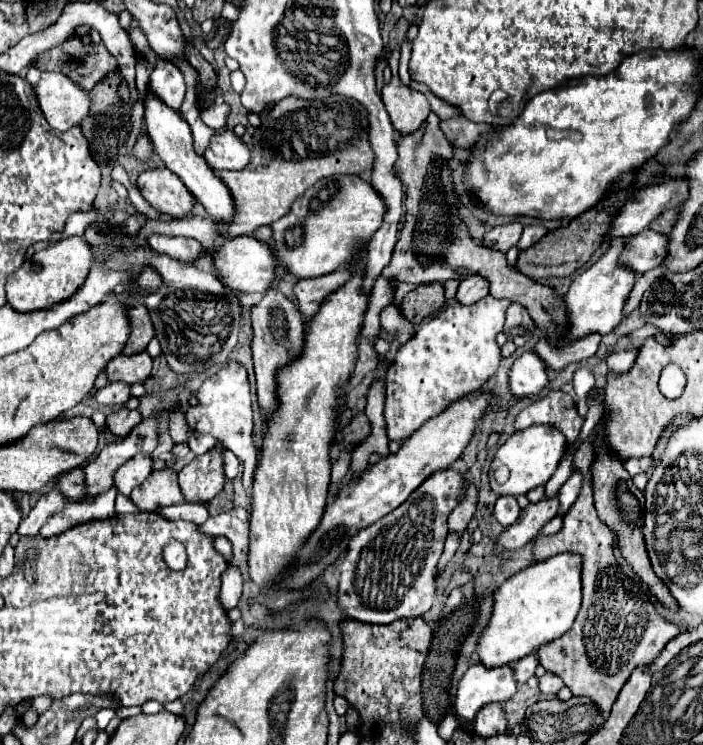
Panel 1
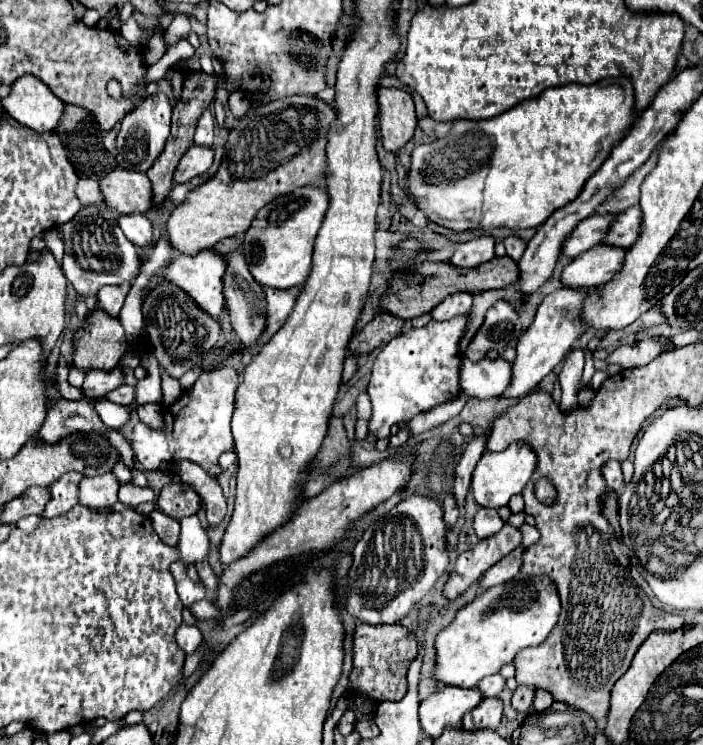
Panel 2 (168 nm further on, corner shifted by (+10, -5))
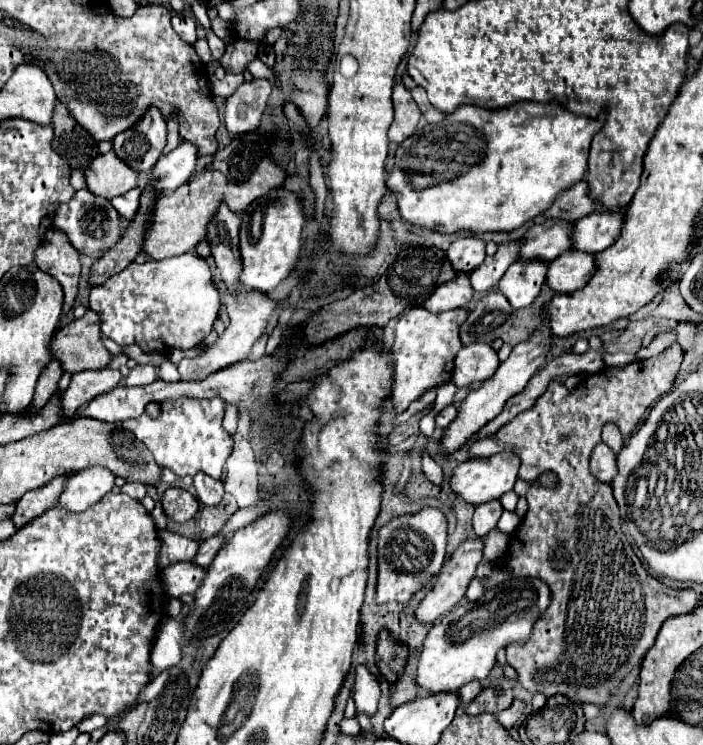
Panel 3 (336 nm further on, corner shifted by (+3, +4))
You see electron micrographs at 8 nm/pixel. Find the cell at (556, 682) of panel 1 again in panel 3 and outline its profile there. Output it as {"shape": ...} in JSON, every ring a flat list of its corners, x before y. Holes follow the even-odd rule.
{"shape":[[515,699,509,709,497,713,495,717,497,717,497,721,507,729,507,727,513,727,513,725,519,721,519,717,523,715,523,711,525,711,525,701,523,701,523,699]]}

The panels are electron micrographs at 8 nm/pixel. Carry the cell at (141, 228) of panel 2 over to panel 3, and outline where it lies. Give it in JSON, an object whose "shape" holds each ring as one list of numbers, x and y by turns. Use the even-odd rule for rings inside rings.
{"shape":[[135,187,133,191,129,191,127,195,121,195,121,197,115,197,113,201,111,201,111,205,119,211,119,215,121,217,125,217,125,219,133,219,135,217,135,213,137,213,137,209,139,209,139,197,141,197,141,189,139,187]]}

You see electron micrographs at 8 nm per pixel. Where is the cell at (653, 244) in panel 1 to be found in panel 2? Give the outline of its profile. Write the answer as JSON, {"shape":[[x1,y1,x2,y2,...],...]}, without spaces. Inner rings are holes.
{"shape":[[604,244,586,250,562,270,562,286,592,288,596,284,606,284,620,270,620,260,624,260,624,252,624,248,604,248]]}

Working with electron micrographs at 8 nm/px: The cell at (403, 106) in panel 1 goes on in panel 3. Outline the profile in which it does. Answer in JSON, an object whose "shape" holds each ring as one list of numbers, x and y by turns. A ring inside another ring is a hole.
{"shape":[[397,83,393,87,393,109,395,109,395,119,389,129,389,141,393,145,399,145,415,133,415,127,421,117,417,103,413,101,411,93,405,89,403,83]]}

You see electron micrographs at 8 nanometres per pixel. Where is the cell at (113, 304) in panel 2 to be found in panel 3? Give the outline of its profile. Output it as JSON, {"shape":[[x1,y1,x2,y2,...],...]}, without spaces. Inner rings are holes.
{"shape":[[187,253,143,265,131,263,101,287,91,289,89,307,99,311,103,335,115,343,137,343,143,351,165,353,173,347,189,349,201,343,213,329,221,301,209,261,197,253]]}

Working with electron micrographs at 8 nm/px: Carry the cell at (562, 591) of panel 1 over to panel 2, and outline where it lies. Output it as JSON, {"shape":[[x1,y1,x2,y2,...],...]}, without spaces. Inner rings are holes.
{"shape":[[518,574,518,576,514,576,512,580,508,580,500,586,492,586,482,596,476,596,470,604,466,604,456,614,454,622,450,622,444,630,438,632,436,642,434,642,434,646,436,646,436,668,434,668,432,678,440,684,446,684,446,686,474,688,474,684,480,682,484,676,498,674,500,668,504,664,512,662,514,656,522,648,538,646,540,642,544,642,546,636,556,626,558,616,560,616,558,592,556,592,552,580,548,580,546,576,534,576,534,578,530,578,530,584,528,584,528,576]]}

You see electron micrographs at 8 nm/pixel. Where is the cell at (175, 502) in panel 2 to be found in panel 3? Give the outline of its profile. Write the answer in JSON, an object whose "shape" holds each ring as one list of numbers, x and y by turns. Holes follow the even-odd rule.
{"shape":[[169,487,163,493,161,505,165,515,169,515,173,521,179,521,179,523,189,521,199,511,199,501,189,491,179,487]]}

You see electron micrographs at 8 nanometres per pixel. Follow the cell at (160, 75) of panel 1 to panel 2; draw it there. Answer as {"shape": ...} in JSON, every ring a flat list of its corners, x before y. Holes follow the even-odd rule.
{"shape":[[164,94,148,96,146,100,140,102,138,108,128,112,128,116,124,116,120,122,118,136,116,136,118,166,124,170,146,172,154,164,154,160,160,156,160,152,166,144,166,138,170,134,170,118,172,118,172,106]]}

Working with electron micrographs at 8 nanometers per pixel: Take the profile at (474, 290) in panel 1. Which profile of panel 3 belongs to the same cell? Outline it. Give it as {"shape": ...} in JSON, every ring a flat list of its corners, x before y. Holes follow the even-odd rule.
{"shape":[[461,273,451,283,443,283,441,287,437,287,433,291,433,295,427,301,423,301,423,307,431,313,443,313,443,311,451,311,451,309,469,305,473,295,475,295,475,291,471,291,469,275]]}

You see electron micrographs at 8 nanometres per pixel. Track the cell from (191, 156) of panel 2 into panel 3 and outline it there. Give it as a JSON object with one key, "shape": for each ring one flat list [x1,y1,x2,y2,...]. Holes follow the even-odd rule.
{"shape":[[181,141,177,149,163,155,153,167,151,181,155,183,155,189,175,191,183,183,187,183,187,179,197,171,197,159,199,159,197,147,193,143]]}

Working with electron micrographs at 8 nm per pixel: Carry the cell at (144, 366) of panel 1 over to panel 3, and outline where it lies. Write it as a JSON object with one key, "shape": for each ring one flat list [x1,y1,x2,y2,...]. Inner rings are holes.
{"shape":[[95,369,95,371,81,371,75,373,71,385,63,393,63,413,67,417,75,415,87,401,115,389,121,381,121,373,113,369]]}

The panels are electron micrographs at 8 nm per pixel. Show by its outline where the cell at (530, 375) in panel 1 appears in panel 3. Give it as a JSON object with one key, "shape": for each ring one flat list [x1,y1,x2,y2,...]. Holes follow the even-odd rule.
{"shape":[[463,345,455,357,453,383,457,387,473,387,487,381,499,369,497,351,491,345]]}

